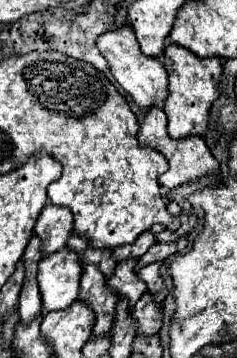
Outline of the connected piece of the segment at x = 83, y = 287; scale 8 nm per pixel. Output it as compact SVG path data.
M88 265L84 269L82 283L80 283L80 301L90 303L96 313L96 325L94 325L92 337L104 335L112 329L118 299L120 297L108 289L106 277L102 275L102 271L96 265Z

